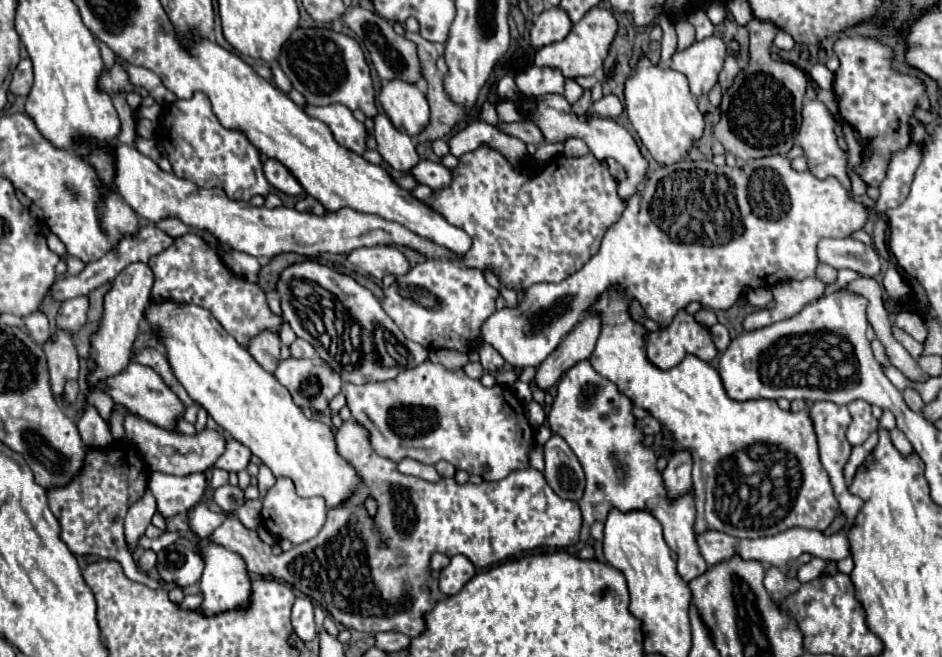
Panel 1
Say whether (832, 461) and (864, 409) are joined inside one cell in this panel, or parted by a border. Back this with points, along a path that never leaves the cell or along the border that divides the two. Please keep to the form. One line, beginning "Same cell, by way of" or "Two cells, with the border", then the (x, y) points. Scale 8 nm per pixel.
Two cells, with the border (847, 405), (851, 415), (851, 423), (849, 425), (849, 428), (846, 430), (846, 438), (853, 447)

